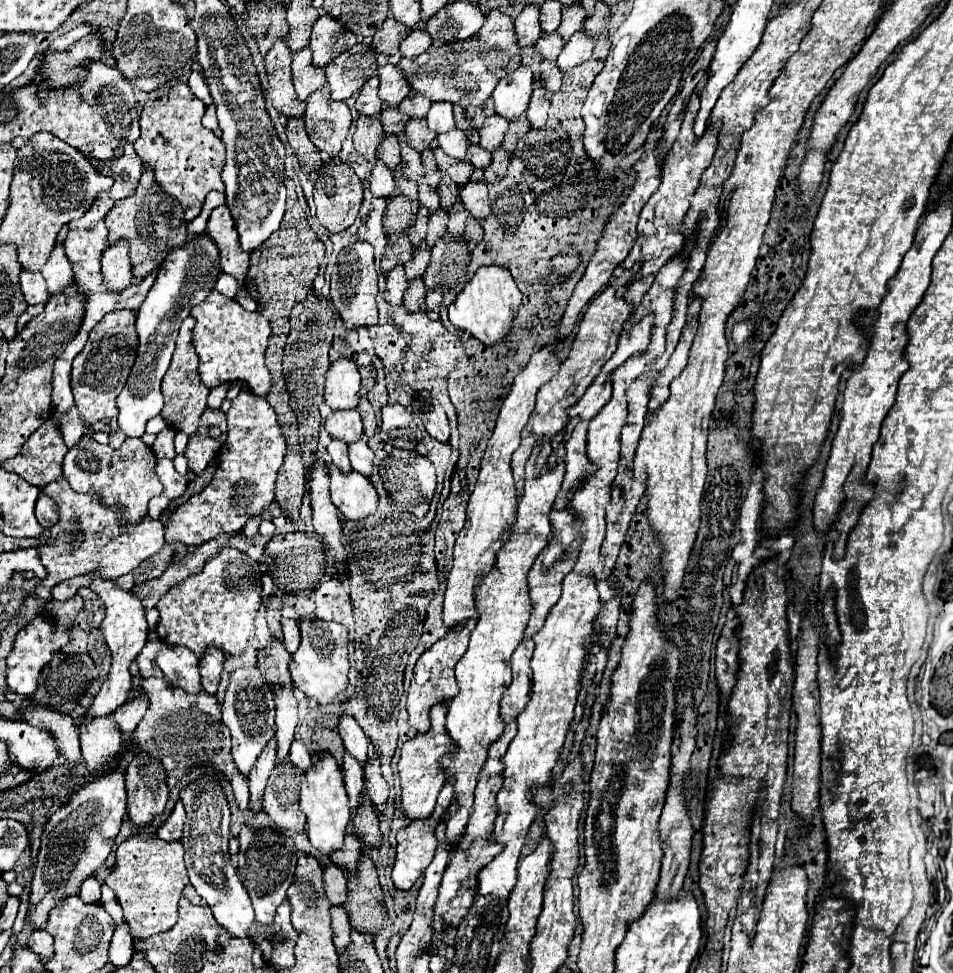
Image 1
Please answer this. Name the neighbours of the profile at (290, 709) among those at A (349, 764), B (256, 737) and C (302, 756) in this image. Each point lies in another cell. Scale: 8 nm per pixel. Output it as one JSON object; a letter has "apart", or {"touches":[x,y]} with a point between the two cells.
{"A":"apart","B":{"touches":[275,713]},"C":{"touches":[289,748]}}

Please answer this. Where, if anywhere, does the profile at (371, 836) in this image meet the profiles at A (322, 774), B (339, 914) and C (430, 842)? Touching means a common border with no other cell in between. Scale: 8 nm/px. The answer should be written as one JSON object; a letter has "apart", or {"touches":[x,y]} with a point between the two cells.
{"A":{"touches":[351,813]},"B":"apart","C":"apart"}

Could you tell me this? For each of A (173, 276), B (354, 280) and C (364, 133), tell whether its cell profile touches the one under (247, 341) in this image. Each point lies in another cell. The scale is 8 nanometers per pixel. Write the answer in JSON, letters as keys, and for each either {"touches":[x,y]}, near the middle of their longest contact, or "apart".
{"A":{"touches":[202,302]},"B":"apart","C":"apart"}

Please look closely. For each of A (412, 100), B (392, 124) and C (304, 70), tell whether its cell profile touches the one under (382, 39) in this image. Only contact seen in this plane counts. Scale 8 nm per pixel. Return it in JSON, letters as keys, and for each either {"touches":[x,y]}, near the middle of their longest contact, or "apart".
{"A":"apart","B":"apart","C":"apart"}

